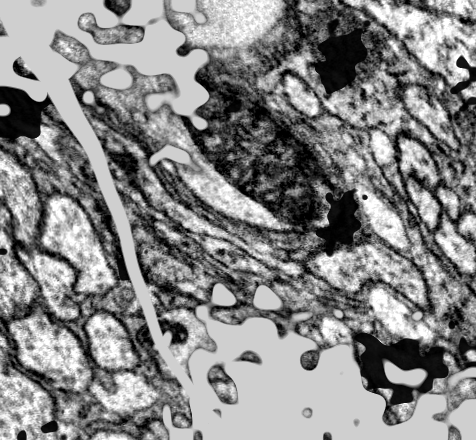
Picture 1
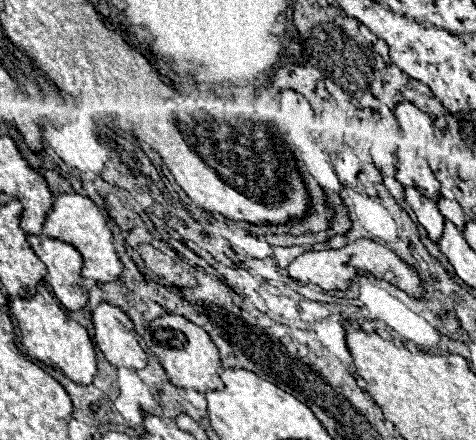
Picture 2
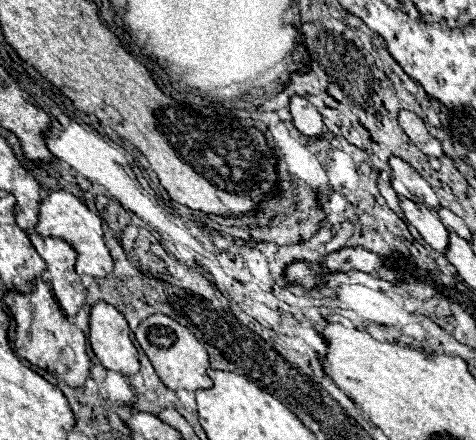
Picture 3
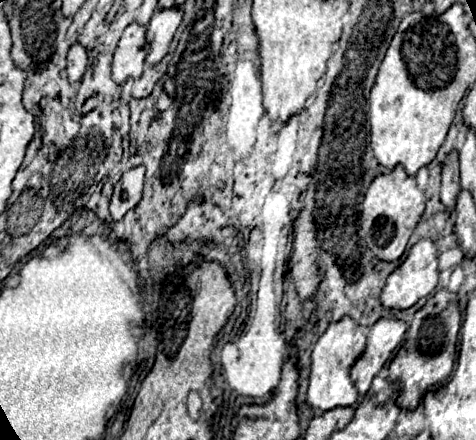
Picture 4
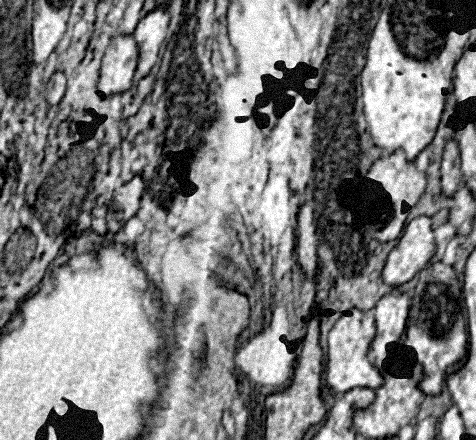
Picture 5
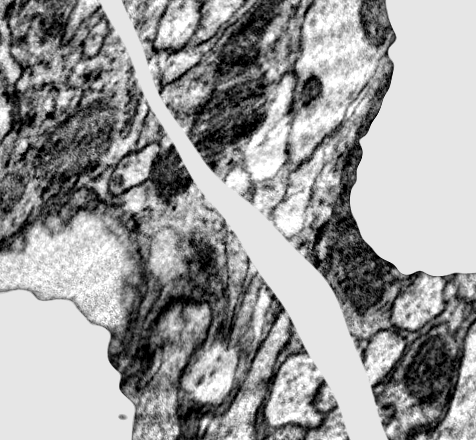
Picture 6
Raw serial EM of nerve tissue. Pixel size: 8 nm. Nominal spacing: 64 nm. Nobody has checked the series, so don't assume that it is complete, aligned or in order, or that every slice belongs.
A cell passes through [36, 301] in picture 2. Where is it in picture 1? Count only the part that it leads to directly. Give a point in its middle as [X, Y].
[45, 348]

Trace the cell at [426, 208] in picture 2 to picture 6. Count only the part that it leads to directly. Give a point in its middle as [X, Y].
[224, 0]

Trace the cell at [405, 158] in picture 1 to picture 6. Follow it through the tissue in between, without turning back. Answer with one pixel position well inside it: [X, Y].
[175, 26]

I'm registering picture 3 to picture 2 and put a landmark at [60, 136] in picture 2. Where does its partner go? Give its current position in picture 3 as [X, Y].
[52, 134]

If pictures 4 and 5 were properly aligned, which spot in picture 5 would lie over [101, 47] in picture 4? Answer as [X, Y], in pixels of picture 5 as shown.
[81, 78]

